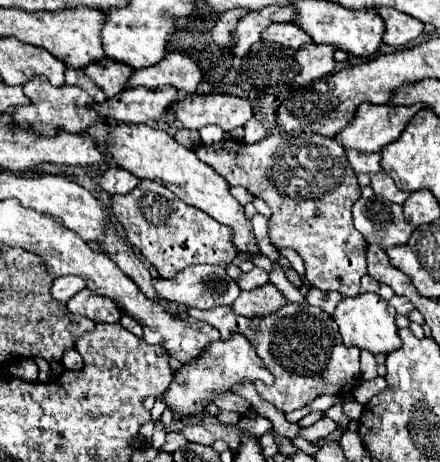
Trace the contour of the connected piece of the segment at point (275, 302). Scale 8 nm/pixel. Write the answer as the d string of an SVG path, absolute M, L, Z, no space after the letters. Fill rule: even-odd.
M268 283L252 291L242 291L232 303L232 311L244 317L262 317L278 311L282 305L286 305L286 297L272 283Z

